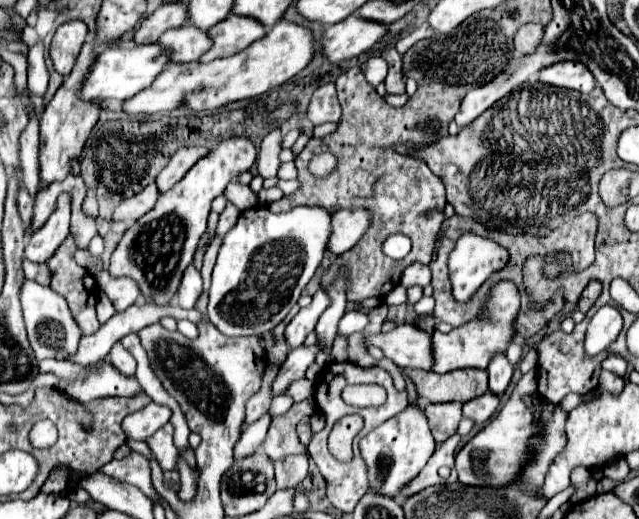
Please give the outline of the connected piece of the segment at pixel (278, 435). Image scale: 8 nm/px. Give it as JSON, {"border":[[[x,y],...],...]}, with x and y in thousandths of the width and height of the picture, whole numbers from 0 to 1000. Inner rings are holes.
{"border":[[[477,769],[471,776],[459,776],[459,784],[430,803],[424,811],[424,823],[418,830],[418,842],[412,850],[412,865],[415,873],[430,888],[449,877],[462,877],[462,873],[480,873],[480,861],[468,854],[462,823],[474,803],[484,803],[493,796],[493,780],[487,769]]]}

